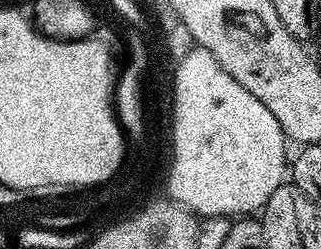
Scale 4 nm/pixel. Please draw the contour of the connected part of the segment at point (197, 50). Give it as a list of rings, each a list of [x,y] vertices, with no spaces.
[[[195,46],[193,51],[189,51],[177,63],[173,72],[173,95],[172,146],[178,150],[178,163],[172,164],[172,177],[170,178],[172,194],[178,195],[178,200],[182,203],[190,203],[190,207],[194,207],[198,211],[208,211],[211,218],[250,217],[261,212],[262,208],[266,206],[268,197],[272,197],[272,193],[276,193],[276,189],[282,186],[288,175],[288,155],[286,159],[288,140],[282,131],[280,121],[276,121],[276,117],[272,117],[270,110],[260,101],[256,101],[256,97],[252,97],[252,93],[248,93],[248,89],[244,89],[244,85],[240,85],[240,81],[236,81],[236,77],[229,75],[220,65],[220,61],[216,61],[216,57],[212,57],[212,53],[208,53],[208,49],[199,46]]]

